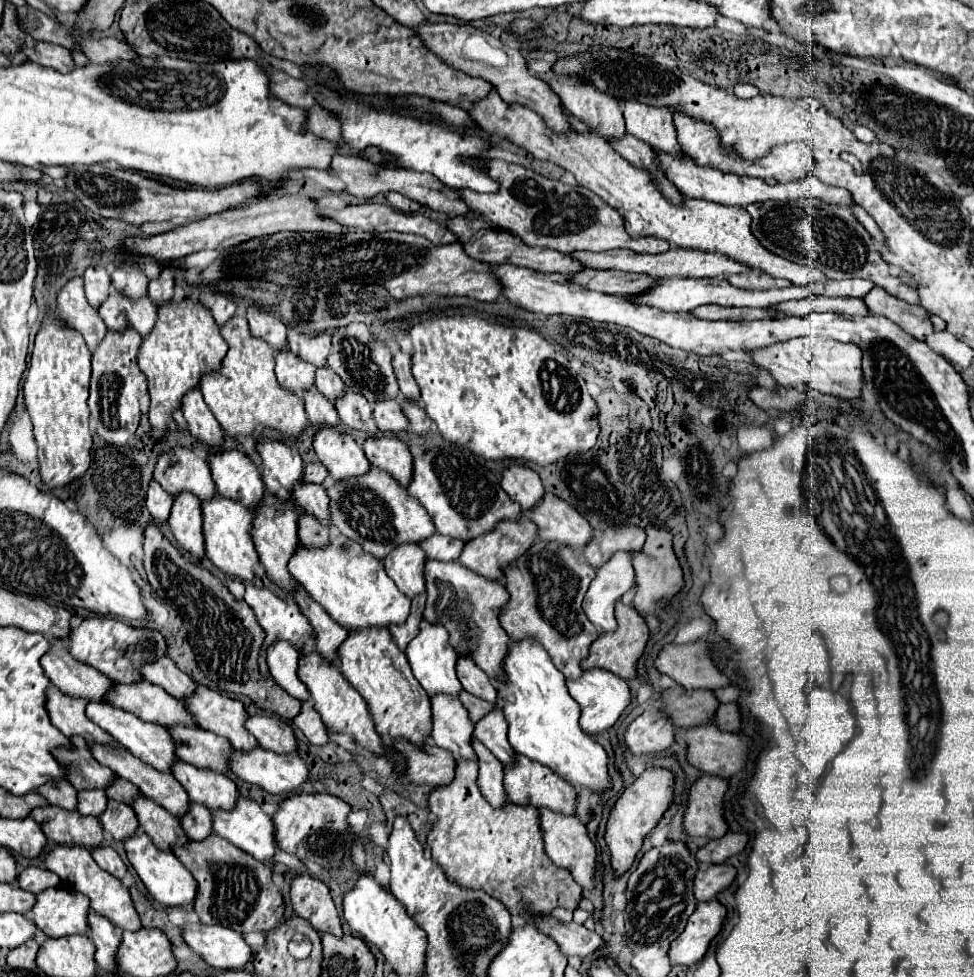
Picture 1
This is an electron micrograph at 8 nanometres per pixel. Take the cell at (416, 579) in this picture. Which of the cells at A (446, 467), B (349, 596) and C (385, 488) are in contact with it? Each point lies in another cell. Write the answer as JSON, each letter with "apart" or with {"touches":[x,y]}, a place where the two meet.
{"A":"apart","B":{"touches":[394,581]},"C":{"touches":[398,545]}}

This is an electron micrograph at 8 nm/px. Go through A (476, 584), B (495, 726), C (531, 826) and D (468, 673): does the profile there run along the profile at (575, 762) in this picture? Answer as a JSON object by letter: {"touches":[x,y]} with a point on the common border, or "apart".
{"A":{"touches":[501,664]},"B":{"touches":[507,730]},"C":"apart","D":{"touches":[494,687]}}

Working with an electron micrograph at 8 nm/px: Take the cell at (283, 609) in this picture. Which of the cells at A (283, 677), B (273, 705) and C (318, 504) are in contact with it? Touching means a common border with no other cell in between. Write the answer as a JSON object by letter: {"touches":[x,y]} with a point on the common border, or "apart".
{"A":{"touches":[270,645]},"B":{"touches":[264,637]},"C":"apart"}

